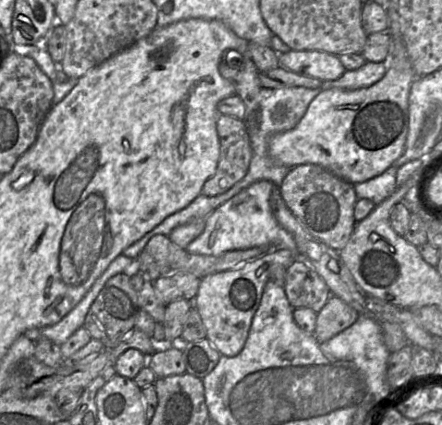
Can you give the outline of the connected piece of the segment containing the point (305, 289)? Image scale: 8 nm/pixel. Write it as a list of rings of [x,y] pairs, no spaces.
[[[295,260],[287,269],[284,284],[284,292],[290,305],[296,308],[310,308],[318,313],[331,296],[331,292],[324,280],[305,261]]]

